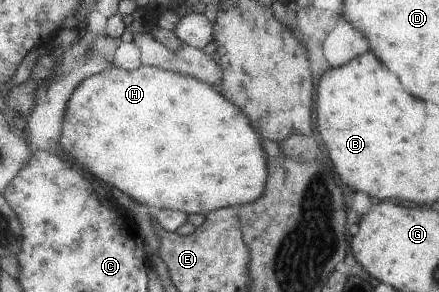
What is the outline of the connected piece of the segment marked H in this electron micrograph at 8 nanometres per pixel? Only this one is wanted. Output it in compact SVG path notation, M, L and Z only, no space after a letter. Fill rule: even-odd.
M112 66L82 79L78 87L74 89L66 103L58 145L60 145L60 149L65 153L65 156L72 157L80 167L86 167L86 171L90 171L104 186L115 187L126 194L133 202L146 205L151 211L170 209L188 215L205 215L216 209L238 207L250 203L264 193L267 154L262 148L260 139L256 129L252 129L248 117L244 117L244 113L236 105L232 105L230 101L226 101L226 97L222 97L217 85L209 85L200 81L200 79L165 71L158 67L154 68L153 66L140 66L130 71Z

